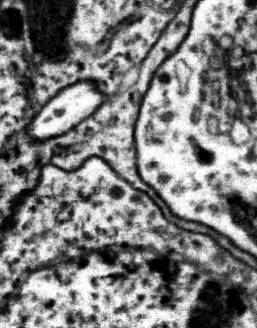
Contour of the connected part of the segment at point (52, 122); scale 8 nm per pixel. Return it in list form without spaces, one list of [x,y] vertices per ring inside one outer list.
[[[76,82],[64,90],[60,90],[32,120],[32,128],[28,128],[30,136],[36,140],[46,140],[58,134],[72,130],[76,124],[92,116],[100,104],[104,102],[104,94],[98,90],[94,82]]]

